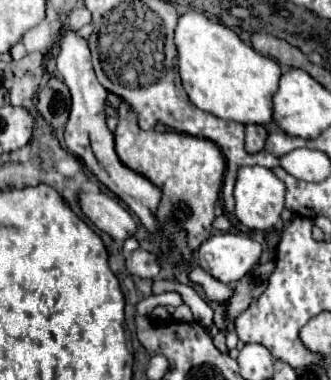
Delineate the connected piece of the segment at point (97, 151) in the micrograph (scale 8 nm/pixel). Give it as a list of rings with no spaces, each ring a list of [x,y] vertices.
[[[63,29],[61,47],[57,55],[57,71],[61,73],[65,85],[71,91],[71,113],[65,125],[65,147],[83,159],[83,163],[91,169],[91,173],[107,185],[121,201],[129,205],[129,209],[139,217],[139,221],[145,225],[145,229],[153,235],[159,233],[159,221],[155,217],[159,201],[161,201],[161,189],[155,187],[145,175],[129,169],[121,163],[121,159],[115,153],[115,137],[109,131],[105,123],[105,97],[107,89],[101,87],[101,83],[95,77],[93,65],[91,65],[91,51],[87,45],[87,39],[77,35],[73,29]]]

